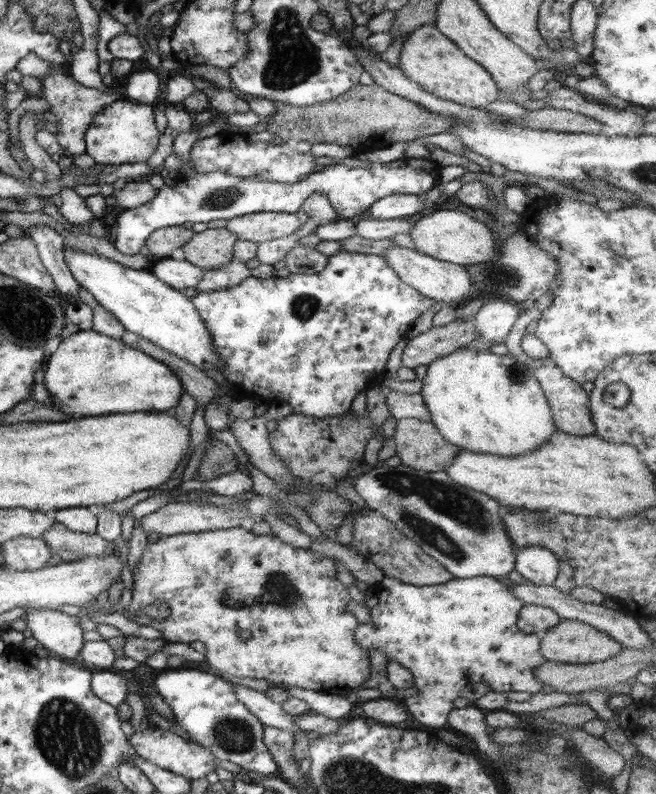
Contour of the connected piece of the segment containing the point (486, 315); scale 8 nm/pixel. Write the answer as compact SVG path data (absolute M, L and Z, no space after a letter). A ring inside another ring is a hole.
M505 298L484 301L473 321L479 340L502 343L513 330L525 306Z

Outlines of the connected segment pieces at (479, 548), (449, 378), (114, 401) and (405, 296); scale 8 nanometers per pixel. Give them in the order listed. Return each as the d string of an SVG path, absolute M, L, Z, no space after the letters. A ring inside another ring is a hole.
M379 463L368 474L354 478L354 489L368 508L390 520L398 531L417 542L456 579L508 576L515 569L515 549L504 527L502 506L491 497L456 485L446 472L416 471L408 466Z
M462 347L433 360L421 383L429 420L449 443L468 452L524 456L558 431L533 370L510 354L498 356L488 349Z
M79 330L64 337L56 352L46 358L43 383L50 393L52 406L69 416L102 416L102 414L124 414L124 412L164 412L172 410L185 390L179 376L163 362L148 353L124 344L121 339L104 336L92 330Z
M340 251L328 258L328 264L324 270L316 274L292 274L286 278L276 276L262 279L249 276L238 286L213 290L212 292L197 291L191 298L196 310L200 313L206 328L210 331L213 346L216 346L217 355L223 360L221 372L231 384L242 386L252 392L259 399L273 403L290 404L294 412L310 415L313 417L333 417L348 413L356 394L365 392L372 387L379 386L385 382L387 376L386 363L388 362L392 349L400 340L408 337L409 330L413 327L415 320L426 310L430 310L435 304L434 299L424 296L421 292L406 284L393 268L384 262L384 258L376 254L358 254L359 252Z

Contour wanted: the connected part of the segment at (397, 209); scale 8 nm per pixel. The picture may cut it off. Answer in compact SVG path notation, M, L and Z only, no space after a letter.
M395 194L385 196L368 207L372 219L408 218L425 208L425 200L418 194Z

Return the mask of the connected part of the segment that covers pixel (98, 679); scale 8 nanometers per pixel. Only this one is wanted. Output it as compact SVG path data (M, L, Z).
M108 669L92 671L91 689L100 700L117 708L126 701L126 695L129 693L128 679Z

